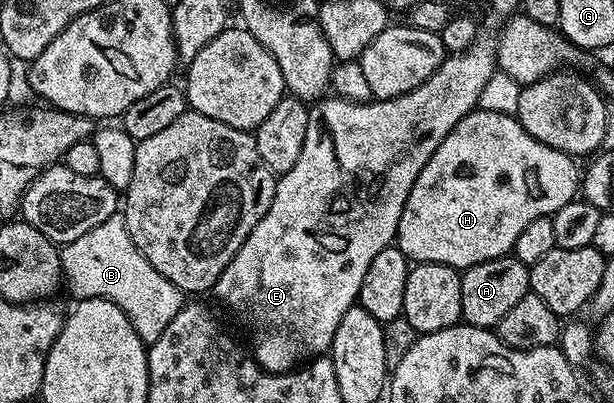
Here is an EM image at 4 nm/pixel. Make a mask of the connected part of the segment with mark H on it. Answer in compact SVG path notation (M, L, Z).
M478 106L472 112L462 115L459 123L451 130L451 134L447 134L447 138L443 138L443 142L439 142L439 146L435 150L435 154L431 154L427 166L423 166L423 170L419 170L419 178L415 178L415 186L411 186L411 194L407 194L403 214L399 214L399 226L395 237L396 247L400 248L401 253L409 257L410 261L422 264L446 264L458 270L470 268L479 262L487 262L491 258L510 255L515 246L515 238L519 238L519 234L523 234L523 230L527 230L527 226L531 226L531 222L535 222L535 218L552 216L559 210L559 206L567 206L567 202L571 202L578 195L579 168L577 172L577 164L578 161L574 157L563 154L551 146L543 146L543 142L531 138L531 134L527 134L527 130L523 130L523 126L517 121L516 116L499 114L495 110L483 110Z

